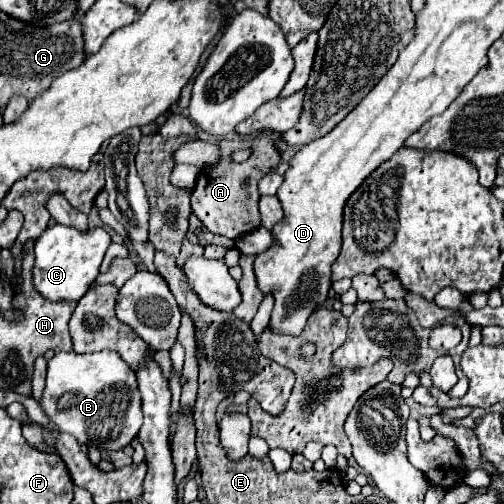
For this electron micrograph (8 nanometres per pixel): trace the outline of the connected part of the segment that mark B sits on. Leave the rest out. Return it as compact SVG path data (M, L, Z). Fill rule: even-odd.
M110 350L94 354L58 352L52 360L48 360L40 406L60 432L68 432L78 440L78 444L96 446L102 452L122 450L134 440L142 426L136 374L130 372L130 366L126 366L116 352ZM64 394L66 400L60 400Z

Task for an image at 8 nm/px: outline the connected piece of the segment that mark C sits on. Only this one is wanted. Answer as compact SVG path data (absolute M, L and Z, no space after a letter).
M54 224L44 230L44 234L36 240L36 264L34 264L34 286L48 300L80 300L90 282L98 276L102 258L112 242L110 232L104 226L88 228L86 232Z

